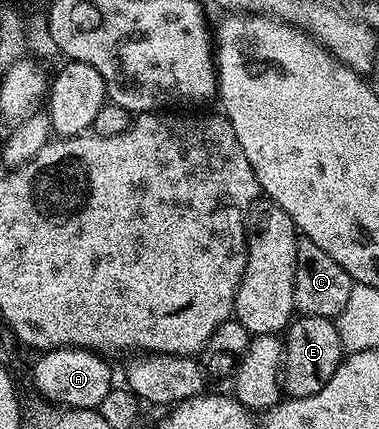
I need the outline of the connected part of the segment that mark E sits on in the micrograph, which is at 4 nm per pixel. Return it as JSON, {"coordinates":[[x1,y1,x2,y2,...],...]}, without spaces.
{"coordinates":[[308,314,296,317,285,331,282,389,293,398,304,398,313,396,313,392,321,392,321,388,325,388,333,372,337,372,344,357,345,351,339,335,339,327,332,319]]}

